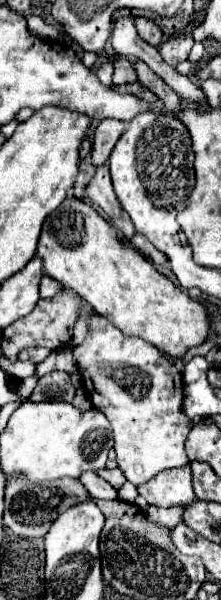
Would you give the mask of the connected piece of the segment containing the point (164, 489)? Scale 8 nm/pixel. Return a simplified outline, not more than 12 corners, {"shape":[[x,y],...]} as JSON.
{"shape":[[189,465],[139,485],[155,507],[193,503]]}

